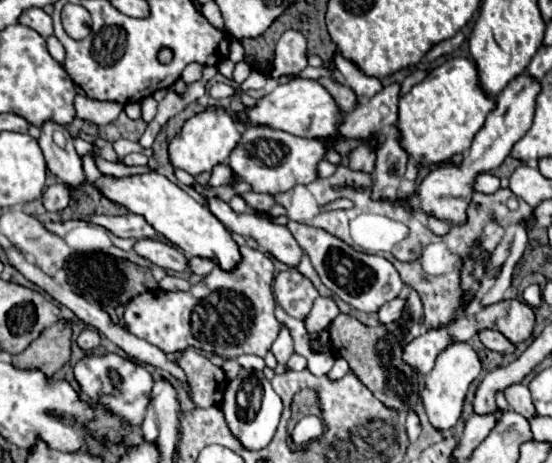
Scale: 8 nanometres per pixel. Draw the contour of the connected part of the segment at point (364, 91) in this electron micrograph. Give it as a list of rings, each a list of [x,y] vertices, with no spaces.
[[[340,53],[334,55],[334,63],[336,63],[336,69],[344,75],[346,85],[356,93],[358,99],[368,101],[370,97],[374,97],[374,95],[382,89],[382,81],[380,81],[380,79],[364,75],[354,63],[346,61]]]

